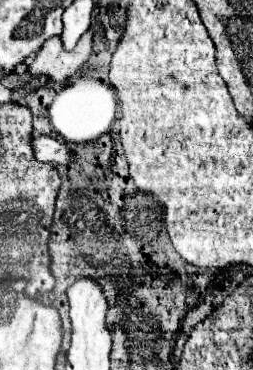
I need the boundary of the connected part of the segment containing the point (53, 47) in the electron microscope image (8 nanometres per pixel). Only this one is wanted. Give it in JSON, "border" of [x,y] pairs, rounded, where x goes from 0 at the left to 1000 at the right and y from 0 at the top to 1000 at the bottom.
{"border":[[[332,89],[292,127],[285,143],[253,143],[237,127],[237,100],[206,100],[174,116],[174,132],[134,154],[134,165],[111,176],[111,197],[126,208],[182,208],[206,224],[253,224],[277,214],[324,170],[364,143],[364,89]]]}

